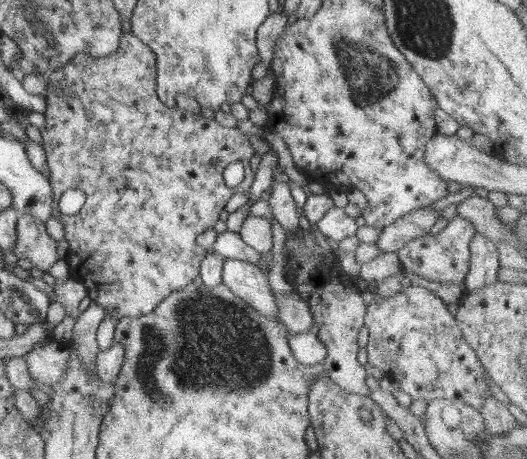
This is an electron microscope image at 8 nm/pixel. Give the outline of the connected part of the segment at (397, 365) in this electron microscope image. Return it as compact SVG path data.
M425 282L407 286L388 298L380 298L378 293L369 294L367 297L364 326L369 330L366 346L369 364L383 370L390 377L394 377L401 390L410 394L413 399L426 399L427 401L440 398L460 398L469 406L474 406L479 410L487 397L493 397L487 386L485 369L479 362L476 352L463 338L453 308L441 297L435 295L435 292L428 289Z

